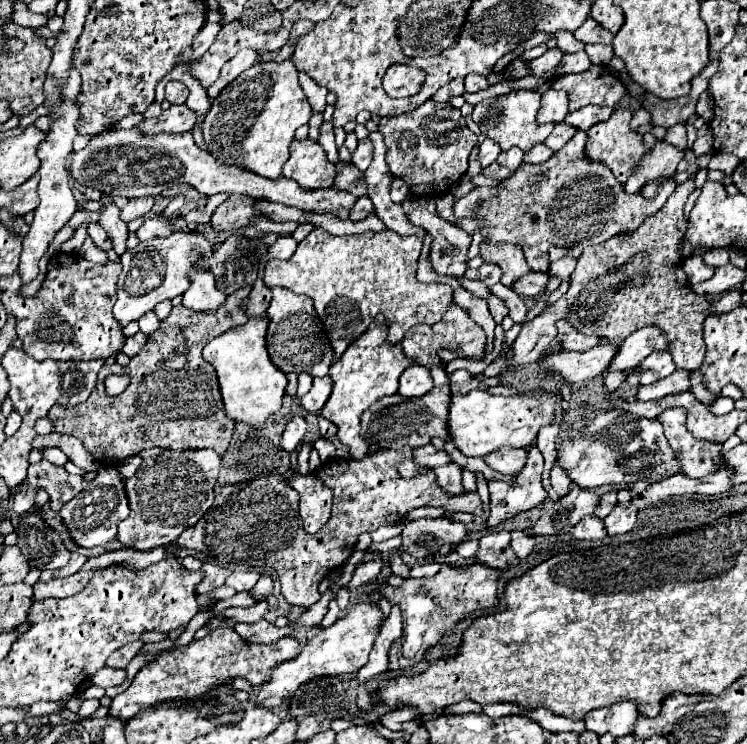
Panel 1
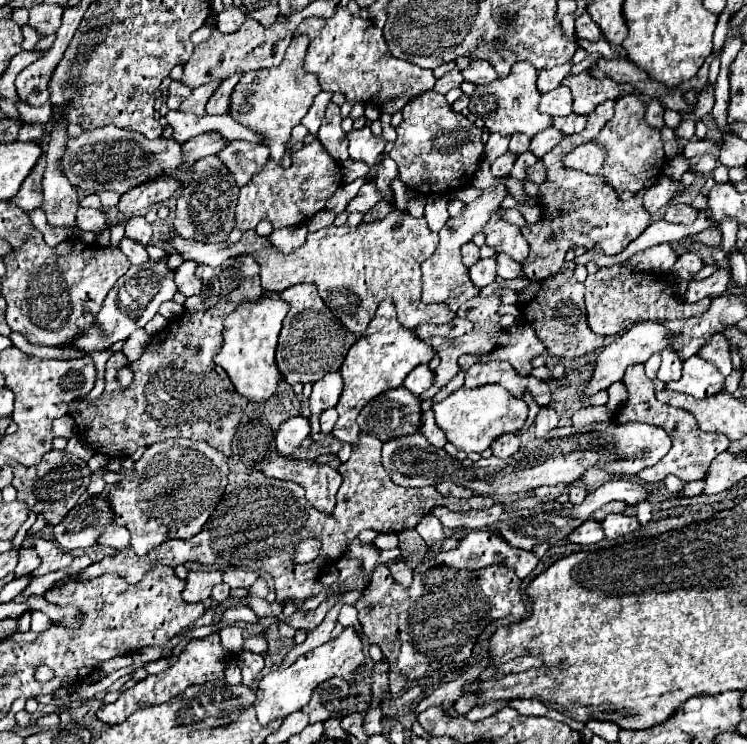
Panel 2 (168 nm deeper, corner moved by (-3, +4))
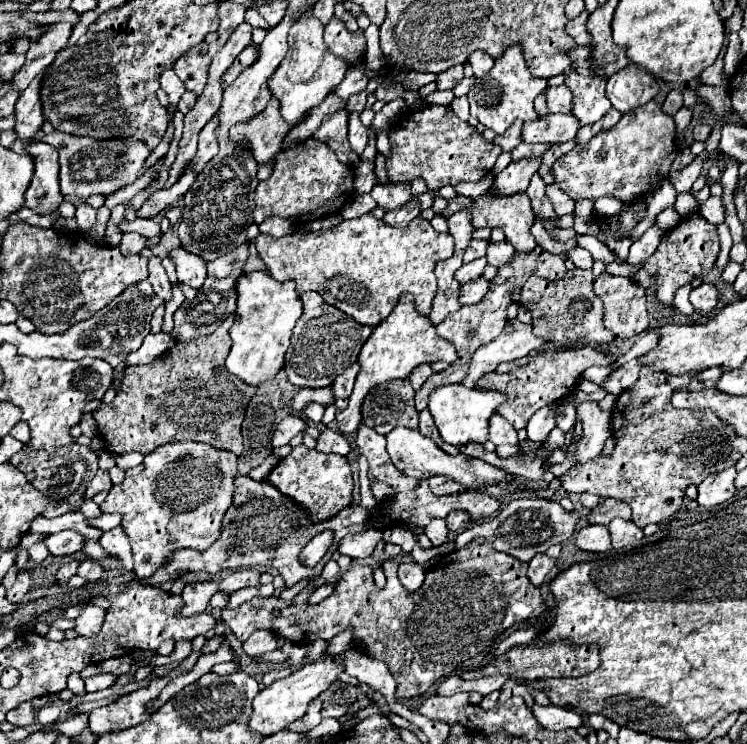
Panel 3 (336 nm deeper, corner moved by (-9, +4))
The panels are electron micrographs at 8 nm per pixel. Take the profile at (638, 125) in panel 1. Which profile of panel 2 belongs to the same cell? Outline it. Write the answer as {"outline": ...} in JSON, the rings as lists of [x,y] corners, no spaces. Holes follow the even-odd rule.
{"outline":[[[652,98],[652,102],[648,104],[648,110],[646,110],[646,122],[652,126],[652,128],[658,128],[662,130],[664,128],[664,106],[660,104],[658,98]]]}

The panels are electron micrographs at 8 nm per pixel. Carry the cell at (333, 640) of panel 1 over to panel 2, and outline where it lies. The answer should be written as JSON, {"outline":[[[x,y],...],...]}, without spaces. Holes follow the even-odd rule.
{"outline":[[[346,628],[338,638],[328,640],[326,644],[310,650],[308,654],[300,656],[290,668],[274,670],[268,676],[264,676],[258,684],[254,710],[260,724],[268,724],[272,720],[284,718],[296,710],[302,710],[314,692],[314,688],[334,676],[348,678],[358,666],[364,664],[364,652],[362,652],[362,638],[354,632],[354,628]]]}

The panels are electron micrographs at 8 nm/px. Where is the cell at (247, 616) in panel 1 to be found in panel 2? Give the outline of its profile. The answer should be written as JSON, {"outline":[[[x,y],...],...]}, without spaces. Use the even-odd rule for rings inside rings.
{"outline":[[[226,626],[220,630],[220,638],[222,638],[222,648],[230,654],[240,654],[242,652],[242,628],[236,626]]]}

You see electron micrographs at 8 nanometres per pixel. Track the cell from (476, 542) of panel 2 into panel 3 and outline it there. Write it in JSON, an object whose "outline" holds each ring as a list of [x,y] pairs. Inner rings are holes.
{"outline":[[[536,554],[528,562],[528,578],[534,586],[540,586],[546,578],[546,574],[554,568],[554,558],[548,558],[546,554]]]}

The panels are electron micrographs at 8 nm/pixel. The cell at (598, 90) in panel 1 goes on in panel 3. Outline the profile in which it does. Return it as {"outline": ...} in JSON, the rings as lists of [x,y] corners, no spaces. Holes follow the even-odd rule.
{"outline":[[[572,72],[564,82],[572,94],[572,114],[580,120],[580,124],[592,124],[600,120],[610,110],[610,100],[606,98],[606,78],[592,78]]]}

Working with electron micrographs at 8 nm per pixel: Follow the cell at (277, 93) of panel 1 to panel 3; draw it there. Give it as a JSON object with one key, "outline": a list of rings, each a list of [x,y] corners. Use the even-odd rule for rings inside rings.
{"outline":[[[302,16],[290,28],[290,34],[288,34],[290,50],[286,58],[280,62],[276,72],[268,78],[268,88],[272,96],[280,102],[280,114],[290,126],[300,122],[308,110],[318,106],[342,82],[348,70],[344,60],[328,52],[322,40],[322,32],[324,32],[324,26],[314,16],[308,16],[308,18]]]}

